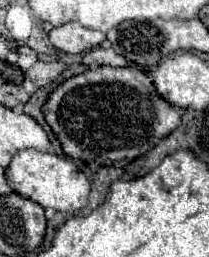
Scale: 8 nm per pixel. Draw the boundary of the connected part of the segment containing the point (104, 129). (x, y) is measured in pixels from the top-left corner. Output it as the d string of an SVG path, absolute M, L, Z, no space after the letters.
M96 67L80 75L74 75L64 83L60 83L50 93L42 111L52 133L58 137L64 155L86 163L96 161L100 165L106 165L110 161L124 161L124 159L130 163L138 155L152 149L162 137L166 137L170 131L174 131L180 125L180 111L156 93L148 73L142 73L132 67L122 67L122 69Z

